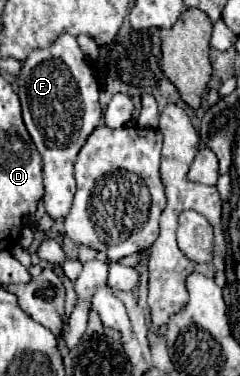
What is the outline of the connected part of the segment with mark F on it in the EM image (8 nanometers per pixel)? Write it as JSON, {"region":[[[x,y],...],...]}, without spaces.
{"region":[[[60,34],[48,48],[34,50],[18,74],[18,96],[22,102],[24,124],[44,160],[44,208],[54,220],[62,220],[74,200],[74,164],[88,136],[100,126],[102,110],[98,104],[98,82],[94,68],[70,34]]]}

